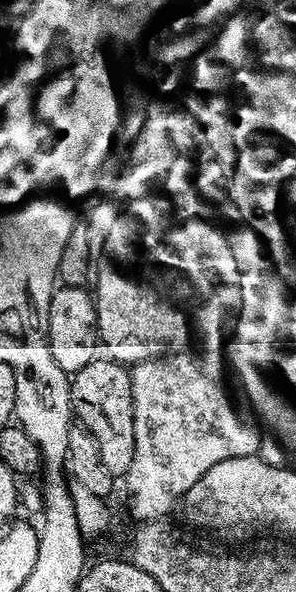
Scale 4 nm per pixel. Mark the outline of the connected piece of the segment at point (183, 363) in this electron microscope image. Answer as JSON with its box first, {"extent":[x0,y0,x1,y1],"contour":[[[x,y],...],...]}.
{"extent":[125,353,260,524],"contour":[[[172,353],[157,359],[146,359],[140,363],[134,364],[130,368],[131,376],[131,413],[133,415],[133,461],[129,465],[125,482],[127,482],[127,499],[131,502],[131,515],[140,524],[153,523],[166,520],[166,515],[171,510],[176,510],[177,504],[182,500],[183,495],[193,486],[217,461],[225,461],[229,457],[245,457],[254,455],[260,449],[259,435],[239,416],[239,411],[235,408],[235,403],[231,400],[231,395],[227,392],[227,383],[223,380],[223,363],[219,359],[206,359],[203,353]]]}

